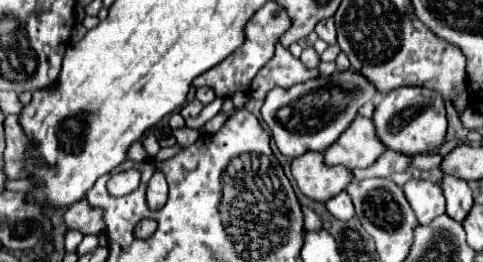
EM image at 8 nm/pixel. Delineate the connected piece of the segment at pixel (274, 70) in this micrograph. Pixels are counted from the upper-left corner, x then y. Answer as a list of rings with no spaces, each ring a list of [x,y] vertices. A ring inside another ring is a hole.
[[[276,44],[274,58],[268,62],[268,66],[260,70],[260,74],[256,74],[256,78],[252,80],[250,94],[254,100],[264,100],[266,92],[276,86],[290,88],[290,86],[304,84],[318,76],[320,76],[318,68],[312,68],[312,70],[306,68],[298,58],[294,58],[288,50]]]

